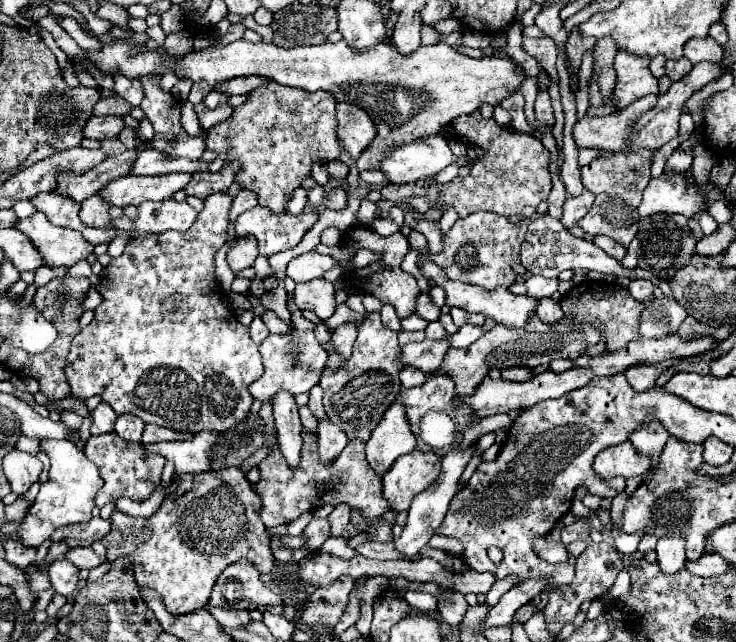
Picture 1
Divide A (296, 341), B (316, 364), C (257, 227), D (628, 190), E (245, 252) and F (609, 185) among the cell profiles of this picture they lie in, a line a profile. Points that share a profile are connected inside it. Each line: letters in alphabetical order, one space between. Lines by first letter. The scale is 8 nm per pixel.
A B
C
D F
E

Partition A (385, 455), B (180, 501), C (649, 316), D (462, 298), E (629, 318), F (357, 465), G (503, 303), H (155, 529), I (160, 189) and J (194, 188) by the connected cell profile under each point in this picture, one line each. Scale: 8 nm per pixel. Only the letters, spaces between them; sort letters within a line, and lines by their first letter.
A
B H
C
D G
E
F
I
J

